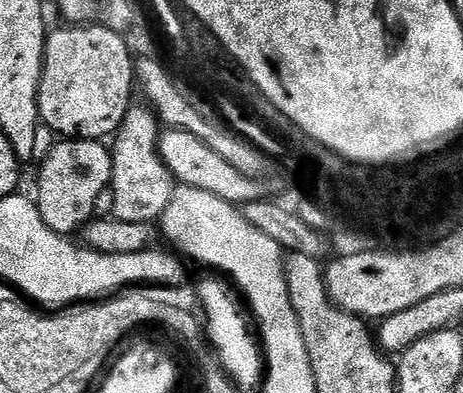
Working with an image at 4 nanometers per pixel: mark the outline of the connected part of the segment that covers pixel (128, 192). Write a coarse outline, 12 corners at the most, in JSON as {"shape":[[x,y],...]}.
{"shape":[[150,108],[125,115],[111,149],[114,220],[155,223],[177,182]]}

